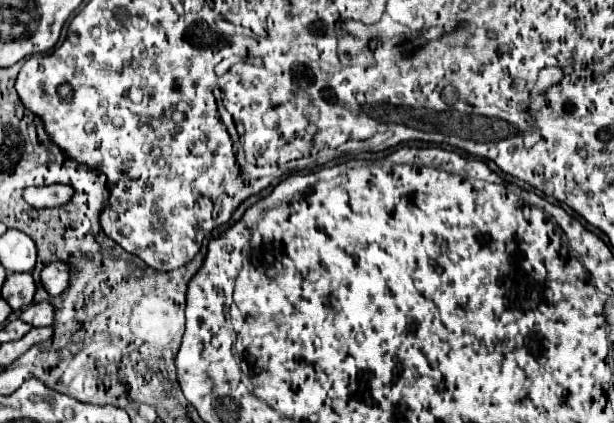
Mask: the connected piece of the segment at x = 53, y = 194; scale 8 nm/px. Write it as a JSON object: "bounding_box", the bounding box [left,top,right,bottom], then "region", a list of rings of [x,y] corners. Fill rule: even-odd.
{"bounding_box":[23,184,73,208],"region":[[[49,184],[37,188],[25,188],[23,198],[33,208],[57,208],[73,198],[73,188],[67,184]]]}

